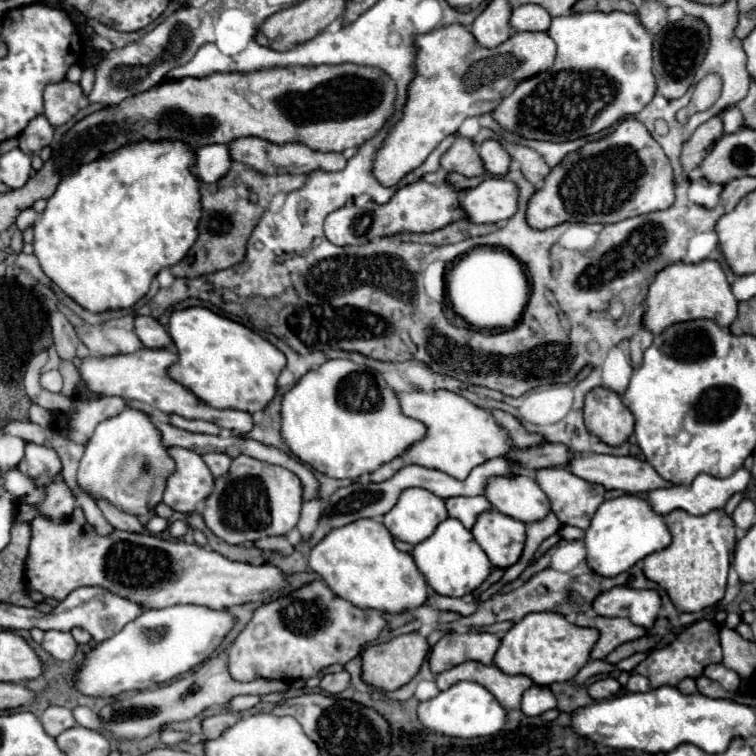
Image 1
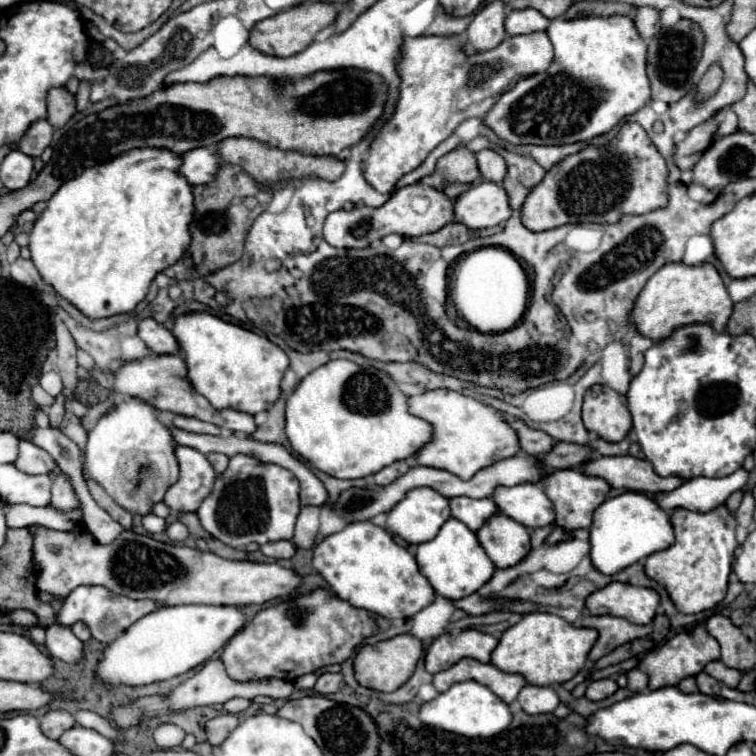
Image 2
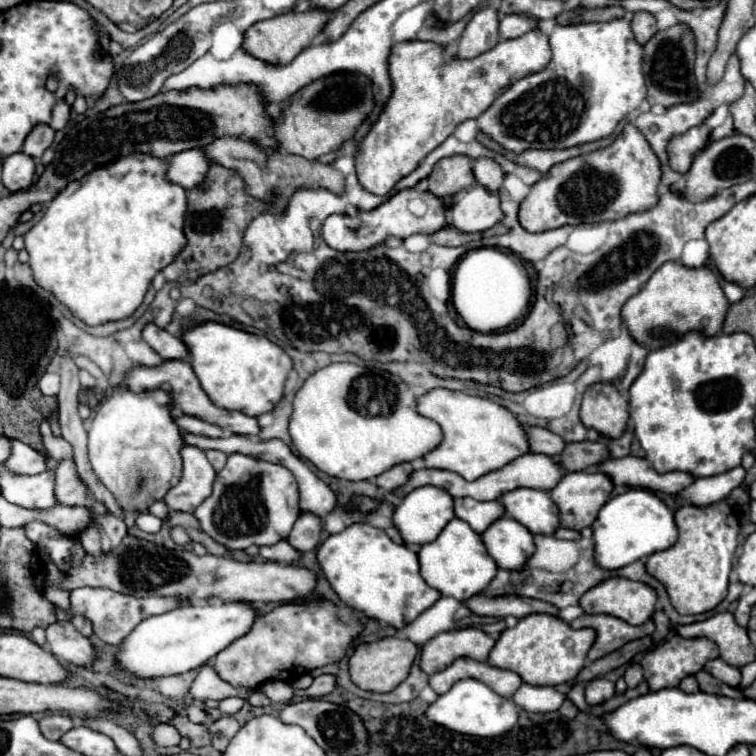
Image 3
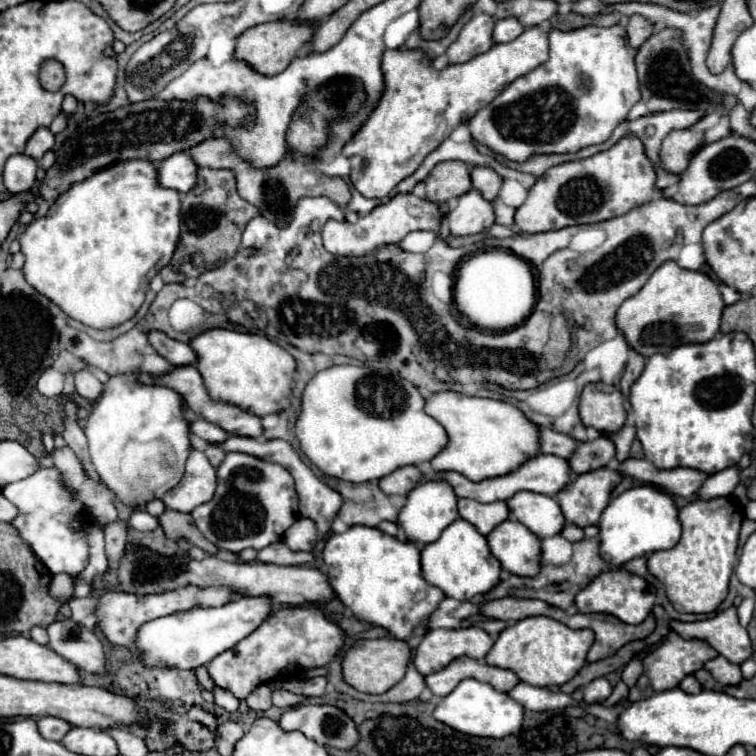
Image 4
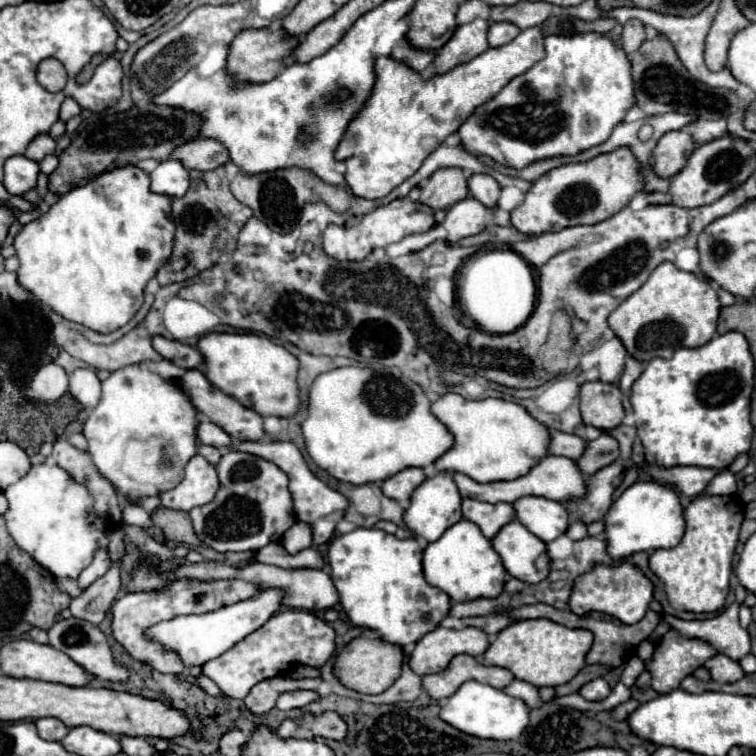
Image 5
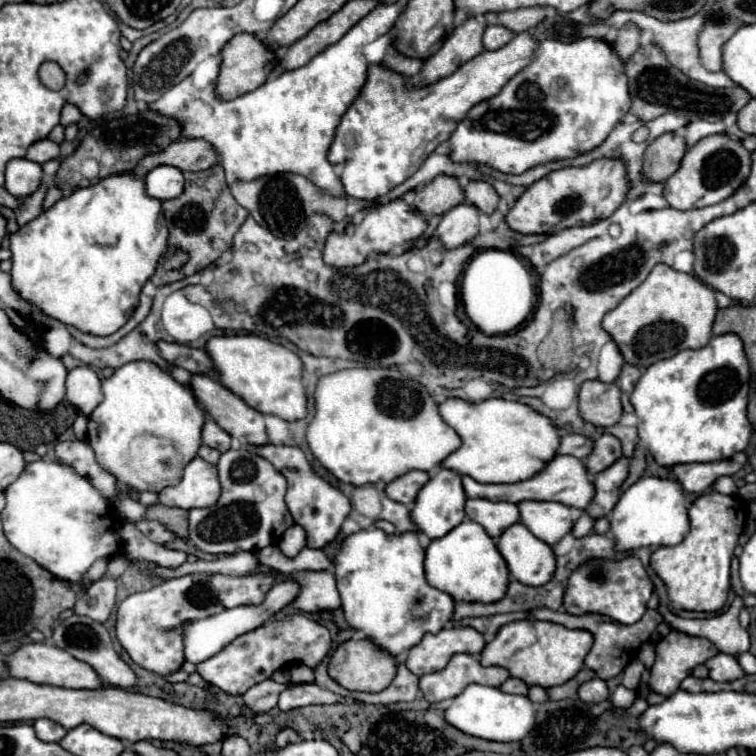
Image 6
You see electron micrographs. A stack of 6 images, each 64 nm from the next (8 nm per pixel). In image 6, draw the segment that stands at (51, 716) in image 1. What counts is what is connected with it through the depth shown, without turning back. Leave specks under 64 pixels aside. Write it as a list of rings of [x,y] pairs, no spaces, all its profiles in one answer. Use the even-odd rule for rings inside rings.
[[[36,720],[34,722],[34,730],[36,730],[36,736],[44,742],[60,742],[64,738],[64,734],[68,732],[64,726],[60,726],[58,722],[54,720]]]

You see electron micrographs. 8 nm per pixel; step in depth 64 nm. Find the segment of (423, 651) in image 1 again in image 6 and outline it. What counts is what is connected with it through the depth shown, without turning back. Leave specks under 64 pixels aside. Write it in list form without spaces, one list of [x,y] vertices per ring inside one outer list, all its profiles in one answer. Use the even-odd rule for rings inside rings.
[[[348,640],[336,648],[336,652],[330,658],[328,674],[346,690],[358,690],[358,692],[380,692],[392,678],[396,676],[396,658],[386,652],[384,648],[376,646],[372,640]]]

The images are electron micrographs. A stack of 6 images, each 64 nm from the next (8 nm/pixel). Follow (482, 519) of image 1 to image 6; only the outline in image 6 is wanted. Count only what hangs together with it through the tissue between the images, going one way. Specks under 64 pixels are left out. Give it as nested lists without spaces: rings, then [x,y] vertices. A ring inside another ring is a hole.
[[[522,522],[508,526],[496,540],[510,576],[528,586],[546,584],[556,570],[556,556],[546,542],[540,542]]]

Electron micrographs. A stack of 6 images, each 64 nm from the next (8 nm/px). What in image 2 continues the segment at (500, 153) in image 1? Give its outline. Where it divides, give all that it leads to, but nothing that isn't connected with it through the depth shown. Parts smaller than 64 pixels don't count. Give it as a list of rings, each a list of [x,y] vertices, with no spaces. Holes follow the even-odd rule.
[[[486,148],[486,150],[480,150],[476,154],[476,158],[478,158],[478,168],[480,168],[484,180],[490,180],[490,182],[502,182],[504,180],[506,160],[498,152]]]

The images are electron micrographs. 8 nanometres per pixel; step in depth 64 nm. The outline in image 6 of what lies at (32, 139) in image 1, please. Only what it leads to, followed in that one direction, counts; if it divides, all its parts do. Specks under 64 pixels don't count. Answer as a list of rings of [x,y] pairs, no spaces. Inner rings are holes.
[[[48,138],[34,142],[34,144],[28,148],[28,154],[26,154],[28,160],[38,162],[38,164],[44,164],[44,162],[48,162],[48,160],[52,160],[52,158],[58,158],[58,156],[60,156],[60,154],[58,154],[58,144],[52,142],[52,140],[48,140]]]

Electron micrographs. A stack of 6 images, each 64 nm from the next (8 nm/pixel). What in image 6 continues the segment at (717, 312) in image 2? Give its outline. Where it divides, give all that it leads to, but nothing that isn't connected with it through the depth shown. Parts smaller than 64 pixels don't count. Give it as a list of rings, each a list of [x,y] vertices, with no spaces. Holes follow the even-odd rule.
[[[658,264],[648,278],[604,316],[604,330],[618,344],[624,360],[638,368],[672,358],[686,348],[706,346],[712,338],[712,324],[718,312],[714,290],[696,276]]]

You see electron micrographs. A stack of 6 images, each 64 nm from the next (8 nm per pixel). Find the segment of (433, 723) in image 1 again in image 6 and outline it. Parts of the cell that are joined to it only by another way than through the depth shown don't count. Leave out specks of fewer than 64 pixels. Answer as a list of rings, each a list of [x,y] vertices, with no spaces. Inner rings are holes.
[[[468,684],[456,698],[452,698],[452,704],[444,710],[446,722],[456,726],[458,730],[464,730],[466,734],[484,740],[496,740],[496,742],[522,740],[534,726],[534,714],[536,708],[530,702],[530,698],[506,694],[500,688],[482,686],[482,684]]]

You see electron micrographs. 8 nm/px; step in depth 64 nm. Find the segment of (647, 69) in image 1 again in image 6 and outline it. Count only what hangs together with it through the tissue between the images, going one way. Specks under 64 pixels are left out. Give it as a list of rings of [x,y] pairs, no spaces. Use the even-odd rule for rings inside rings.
[[[578,38],[574,42],[560,42],[560,40],[544,40],[540,44],[540,48],[536,50],[534,54],[534,62],[530,66],[526,66],[522,72],[518,72],[502,90],[500,94],[496,94],[494,98],[490,100],[484,100],[480,104],[476,104],[462,122],[458,122],[458,128],[456,132],[452,132],[450,136],[450,142],[452,142],[452,150],[450,150],[450,156],[456,160],[456,162],[484,162],[500,172],[506,172],[506,174],[522,174],[526,172],[528,168],[534,168],[538,164],[546,164],[546,162],[552,162],[552,160],[562,160],[562,158],[576,158],[584,152],[590,152],[594,150],[596,146],[600,146],[606,136],[610,134],[610,130],[626,116],[626,112],[630,110],[630,104],[632,100],[628,98],[628,78],[624,74],[624,62],[620,60],[620,56],[614,52],[612,44],[608,44],[606,40],[598,40],[598,38]]]

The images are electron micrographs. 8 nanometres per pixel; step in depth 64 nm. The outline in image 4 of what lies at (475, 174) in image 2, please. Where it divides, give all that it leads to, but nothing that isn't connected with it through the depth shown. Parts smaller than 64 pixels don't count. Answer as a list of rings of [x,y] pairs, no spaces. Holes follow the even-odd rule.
[[[460,160],[440,162],[426,178],[426,198],[442,204],[472,190],[470,166]]]

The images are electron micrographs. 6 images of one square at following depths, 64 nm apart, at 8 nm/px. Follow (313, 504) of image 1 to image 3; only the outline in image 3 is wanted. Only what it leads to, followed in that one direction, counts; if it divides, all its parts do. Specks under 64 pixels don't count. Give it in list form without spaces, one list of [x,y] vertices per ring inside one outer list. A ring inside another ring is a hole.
[[[302,512],[300,514],[302,518],[296,520],[290,536],[288,536],[288,542],[300,550],[300,552],[308,552],[308,550],[314,550],[320,542],[320,532],[322,532],[322,522],[316,514],[308,514],[308,512]]]

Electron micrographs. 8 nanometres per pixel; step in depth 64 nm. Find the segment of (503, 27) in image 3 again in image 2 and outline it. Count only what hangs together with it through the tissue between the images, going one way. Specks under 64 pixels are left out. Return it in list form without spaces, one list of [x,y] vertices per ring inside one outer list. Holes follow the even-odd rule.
[[[512,10],[506,16],[506,32],[510,36],[546,30],[548,24],[550,24],[550,20],[544,18],[544,14],[540,14],[538,10]]]

